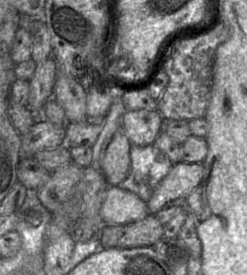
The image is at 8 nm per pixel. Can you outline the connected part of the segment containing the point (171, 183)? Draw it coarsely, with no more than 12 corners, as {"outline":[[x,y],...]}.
{"outline":[[203,163],[174,164],[146,203],[156,214],[186,199],[203,178]]}

